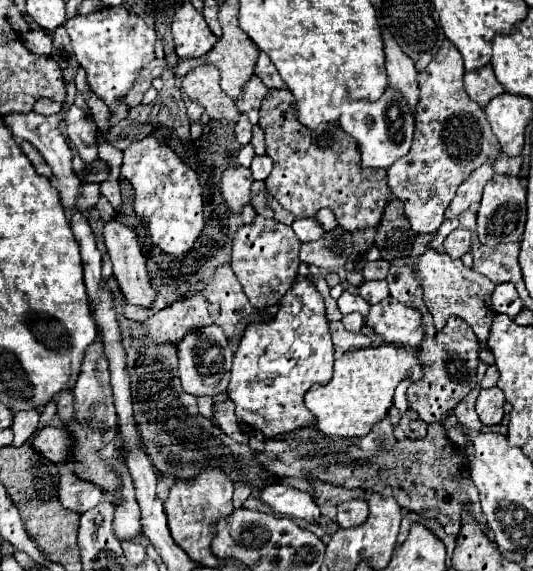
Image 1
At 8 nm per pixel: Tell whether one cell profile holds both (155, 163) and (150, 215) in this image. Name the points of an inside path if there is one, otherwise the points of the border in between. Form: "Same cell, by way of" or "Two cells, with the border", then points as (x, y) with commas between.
Same cell, by way of (140, 200), (148, 211)

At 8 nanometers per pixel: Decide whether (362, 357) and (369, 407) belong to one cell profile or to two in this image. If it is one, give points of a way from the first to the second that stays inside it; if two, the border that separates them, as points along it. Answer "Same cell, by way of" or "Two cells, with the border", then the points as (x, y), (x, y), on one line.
Same cell, by way of (366, 392)

